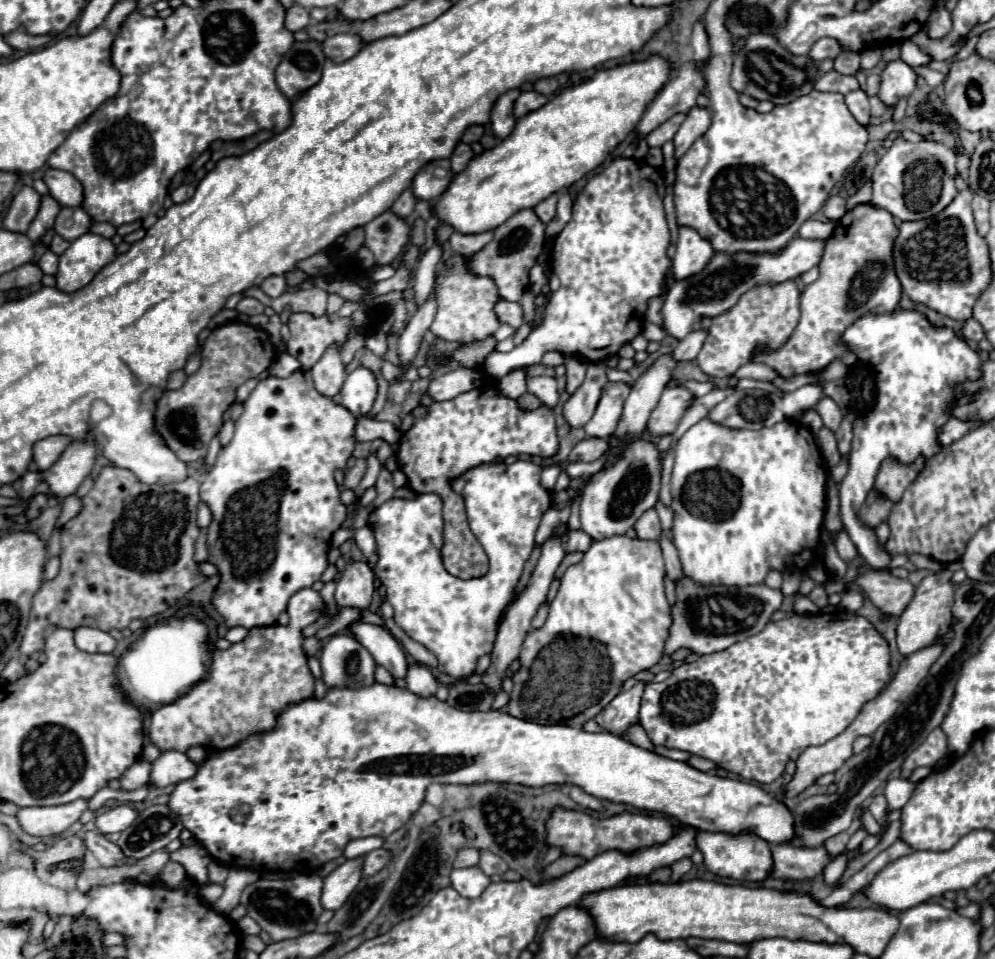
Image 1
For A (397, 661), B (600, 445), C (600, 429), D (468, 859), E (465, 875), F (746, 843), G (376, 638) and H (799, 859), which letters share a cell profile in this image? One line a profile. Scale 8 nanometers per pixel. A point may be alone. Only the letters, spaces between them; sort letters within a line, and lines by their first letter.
A G
B
C
D
E
F
H

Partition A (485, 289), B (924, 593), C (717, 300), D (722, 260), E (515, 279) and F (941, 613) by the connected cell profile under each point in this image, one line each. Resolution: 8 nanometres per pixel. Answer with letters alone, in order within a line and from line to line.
A
B F
C D
E

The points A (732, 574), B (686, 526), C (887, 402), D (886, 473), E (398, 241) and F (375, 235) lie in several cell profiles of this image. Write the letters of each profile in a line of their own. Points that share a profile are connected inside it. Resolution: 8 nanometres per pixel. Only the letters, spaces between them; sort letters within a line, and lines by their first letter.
A B
C
D
E F

